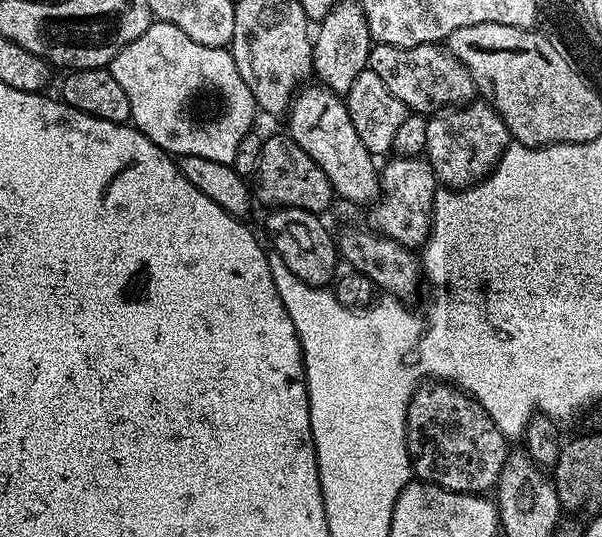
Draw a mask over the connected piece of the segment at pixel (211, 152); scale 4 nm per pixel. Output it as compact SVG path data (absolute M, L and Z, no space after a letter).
M151 22L108 67L128 94L133 127L175 157L212 158L212 162L233 164L240 142L255 127L254 115L260 111L240 78L233 54L226 48L200 46L168 22Z

